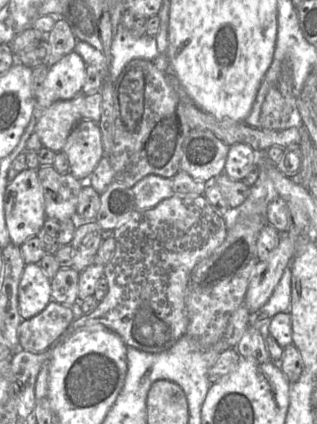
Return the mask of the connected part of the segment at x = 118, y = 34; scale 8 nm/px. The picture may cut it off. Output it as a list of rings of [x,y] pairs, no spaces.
[[[120,22],[115,28],[109,58],[83,41],[77,41],[73,51],[82,57],[86,65],[93,65],[99,70],[103,82],[115,82],[124,67],[134,59],[153,61],[158,56],[155,37],[144,35],[136,38]]]

